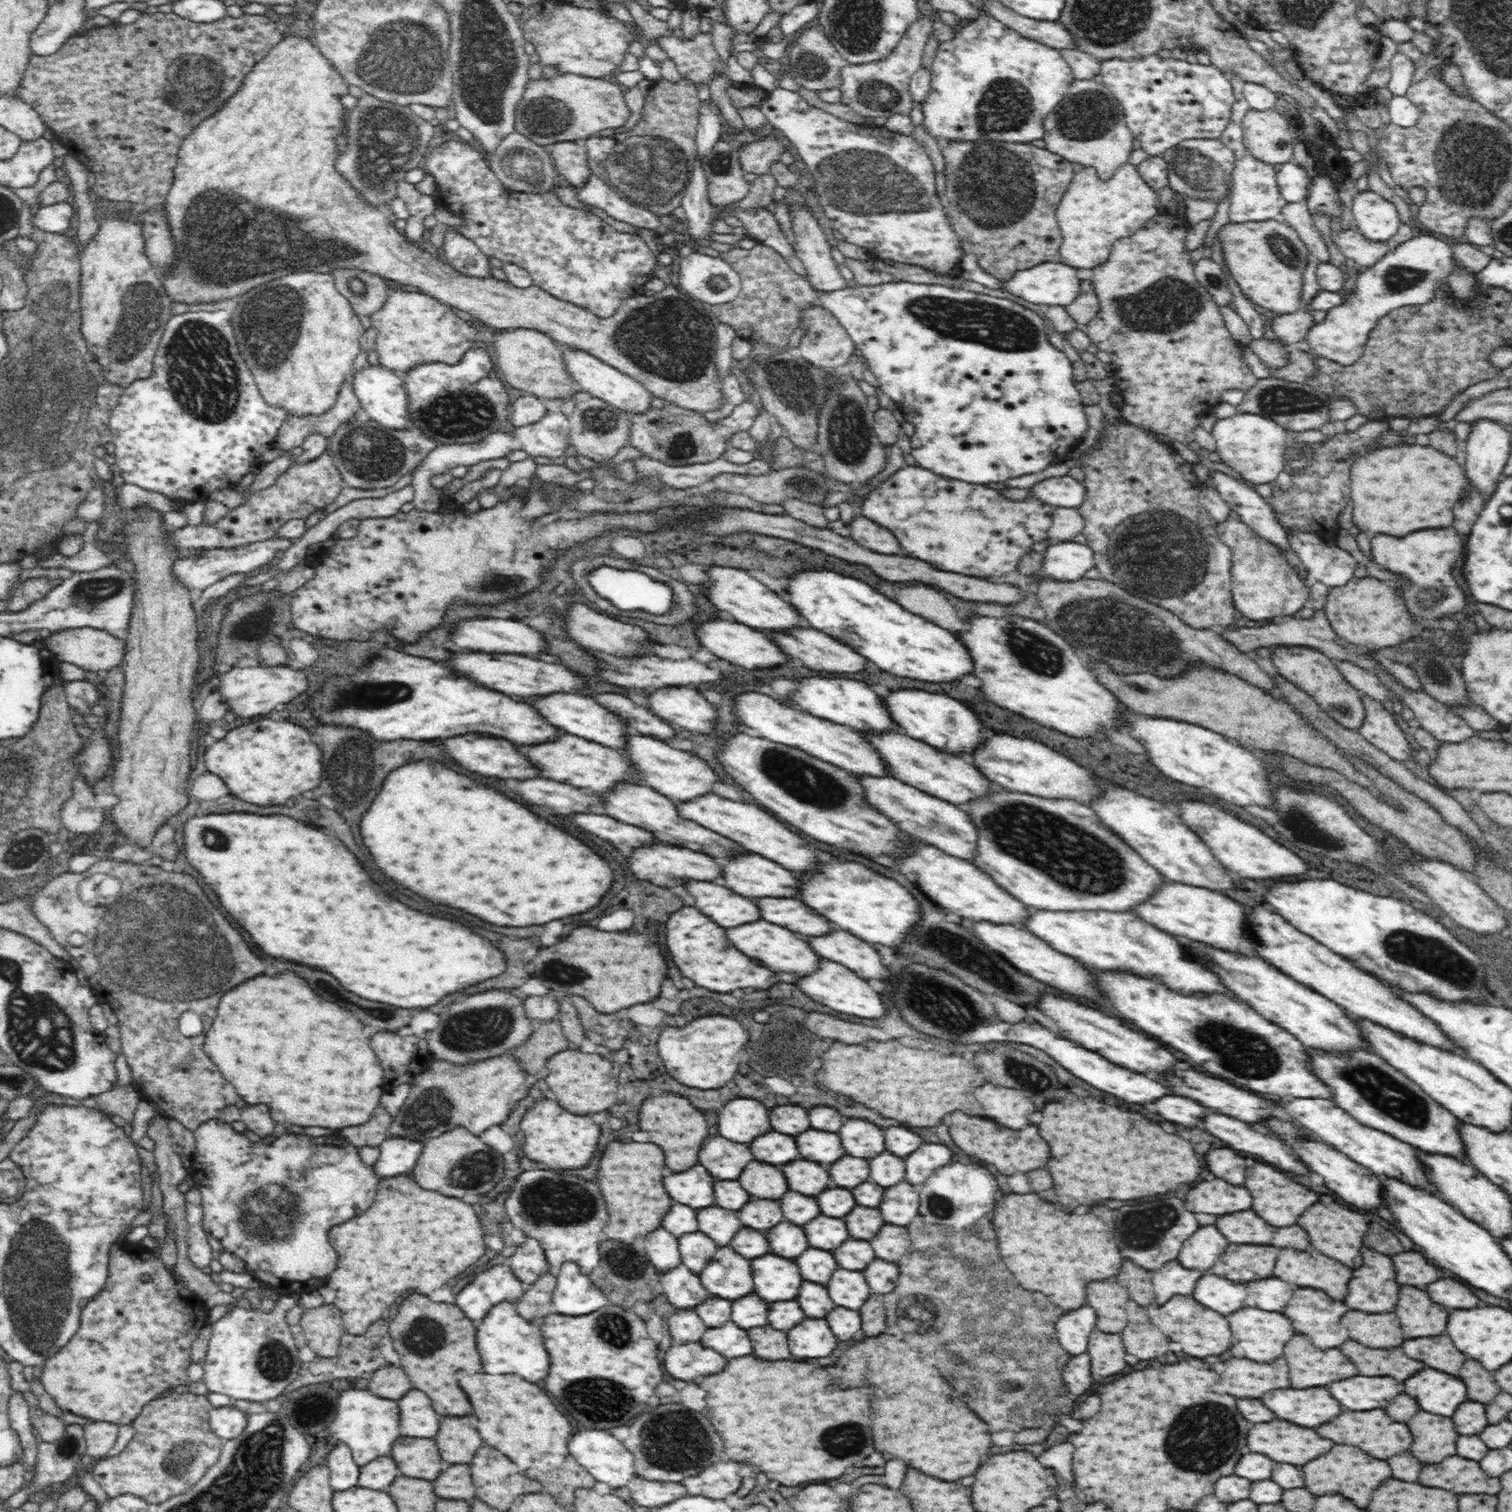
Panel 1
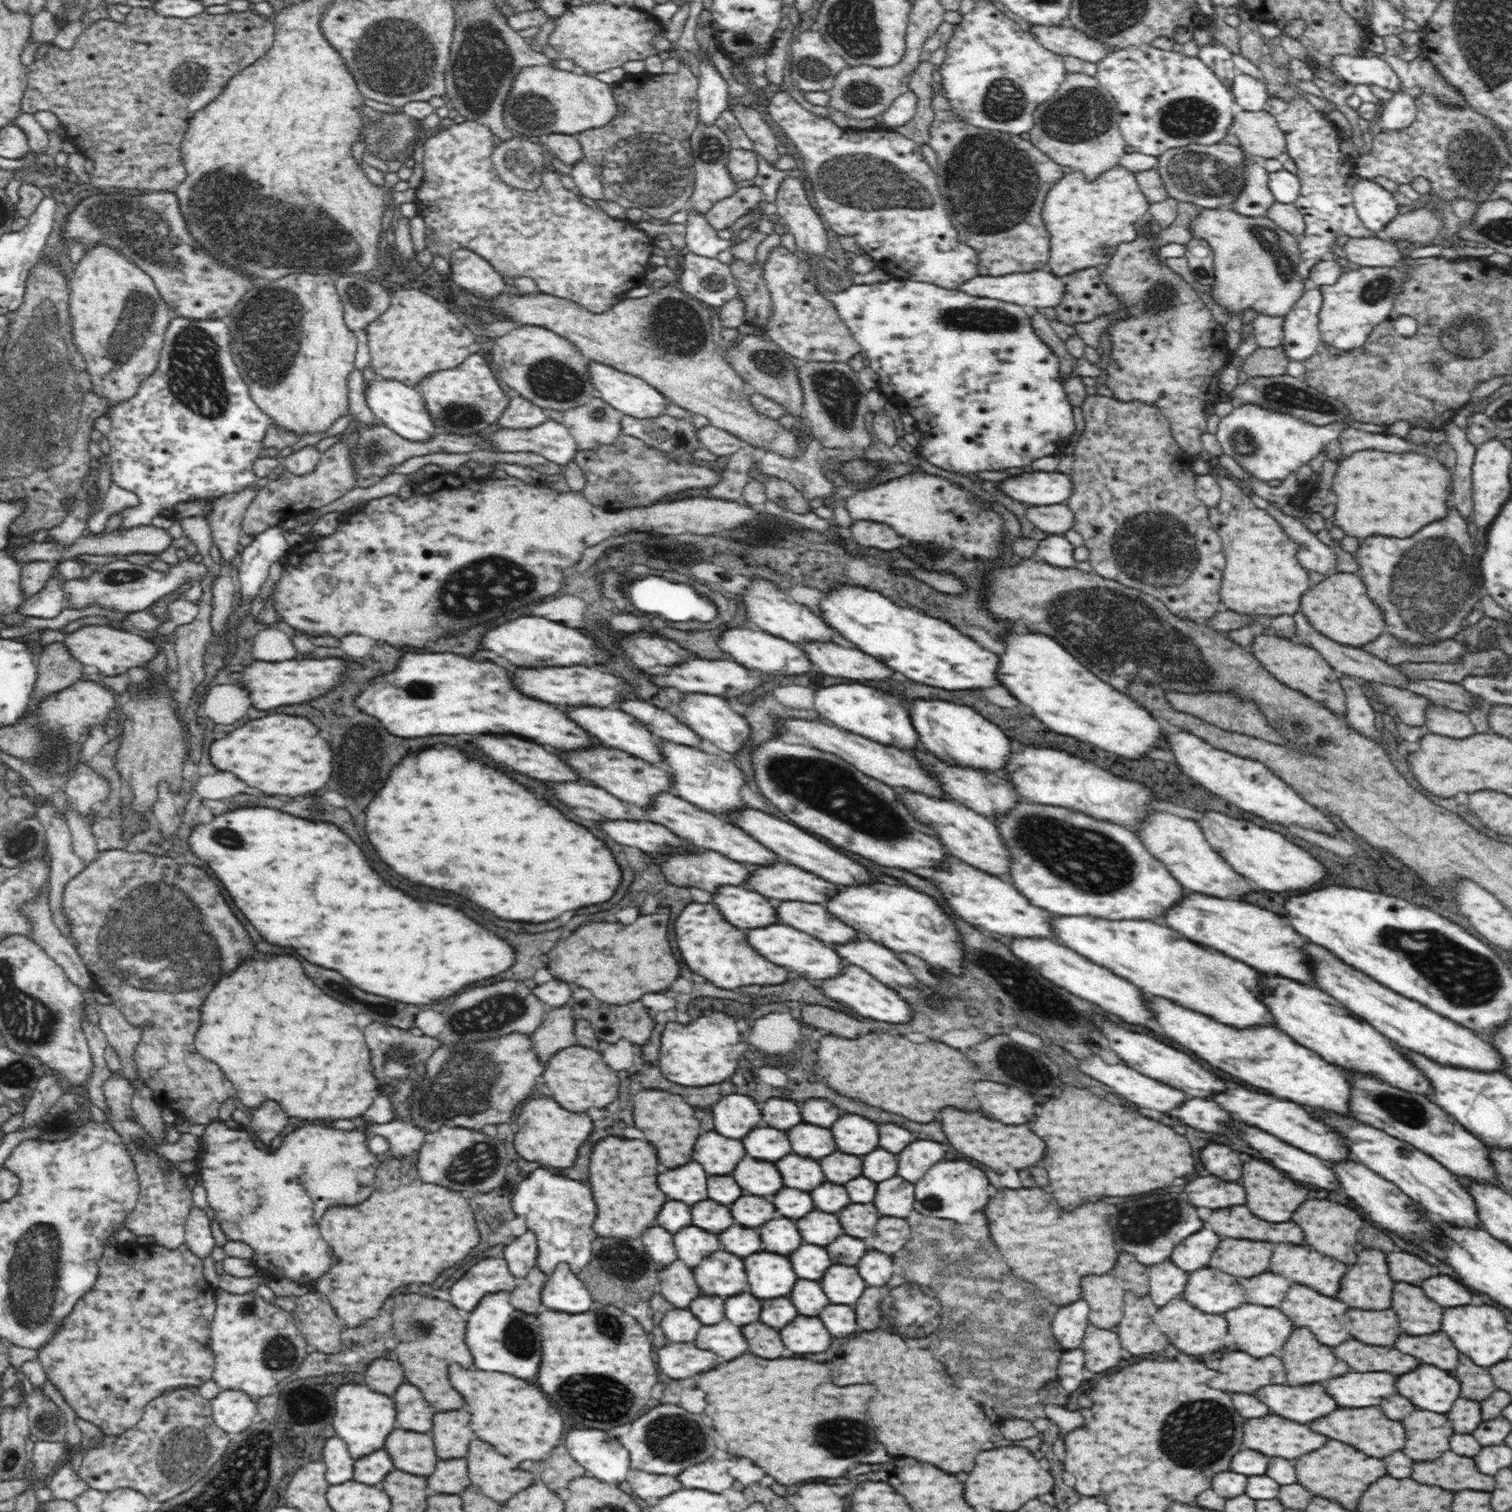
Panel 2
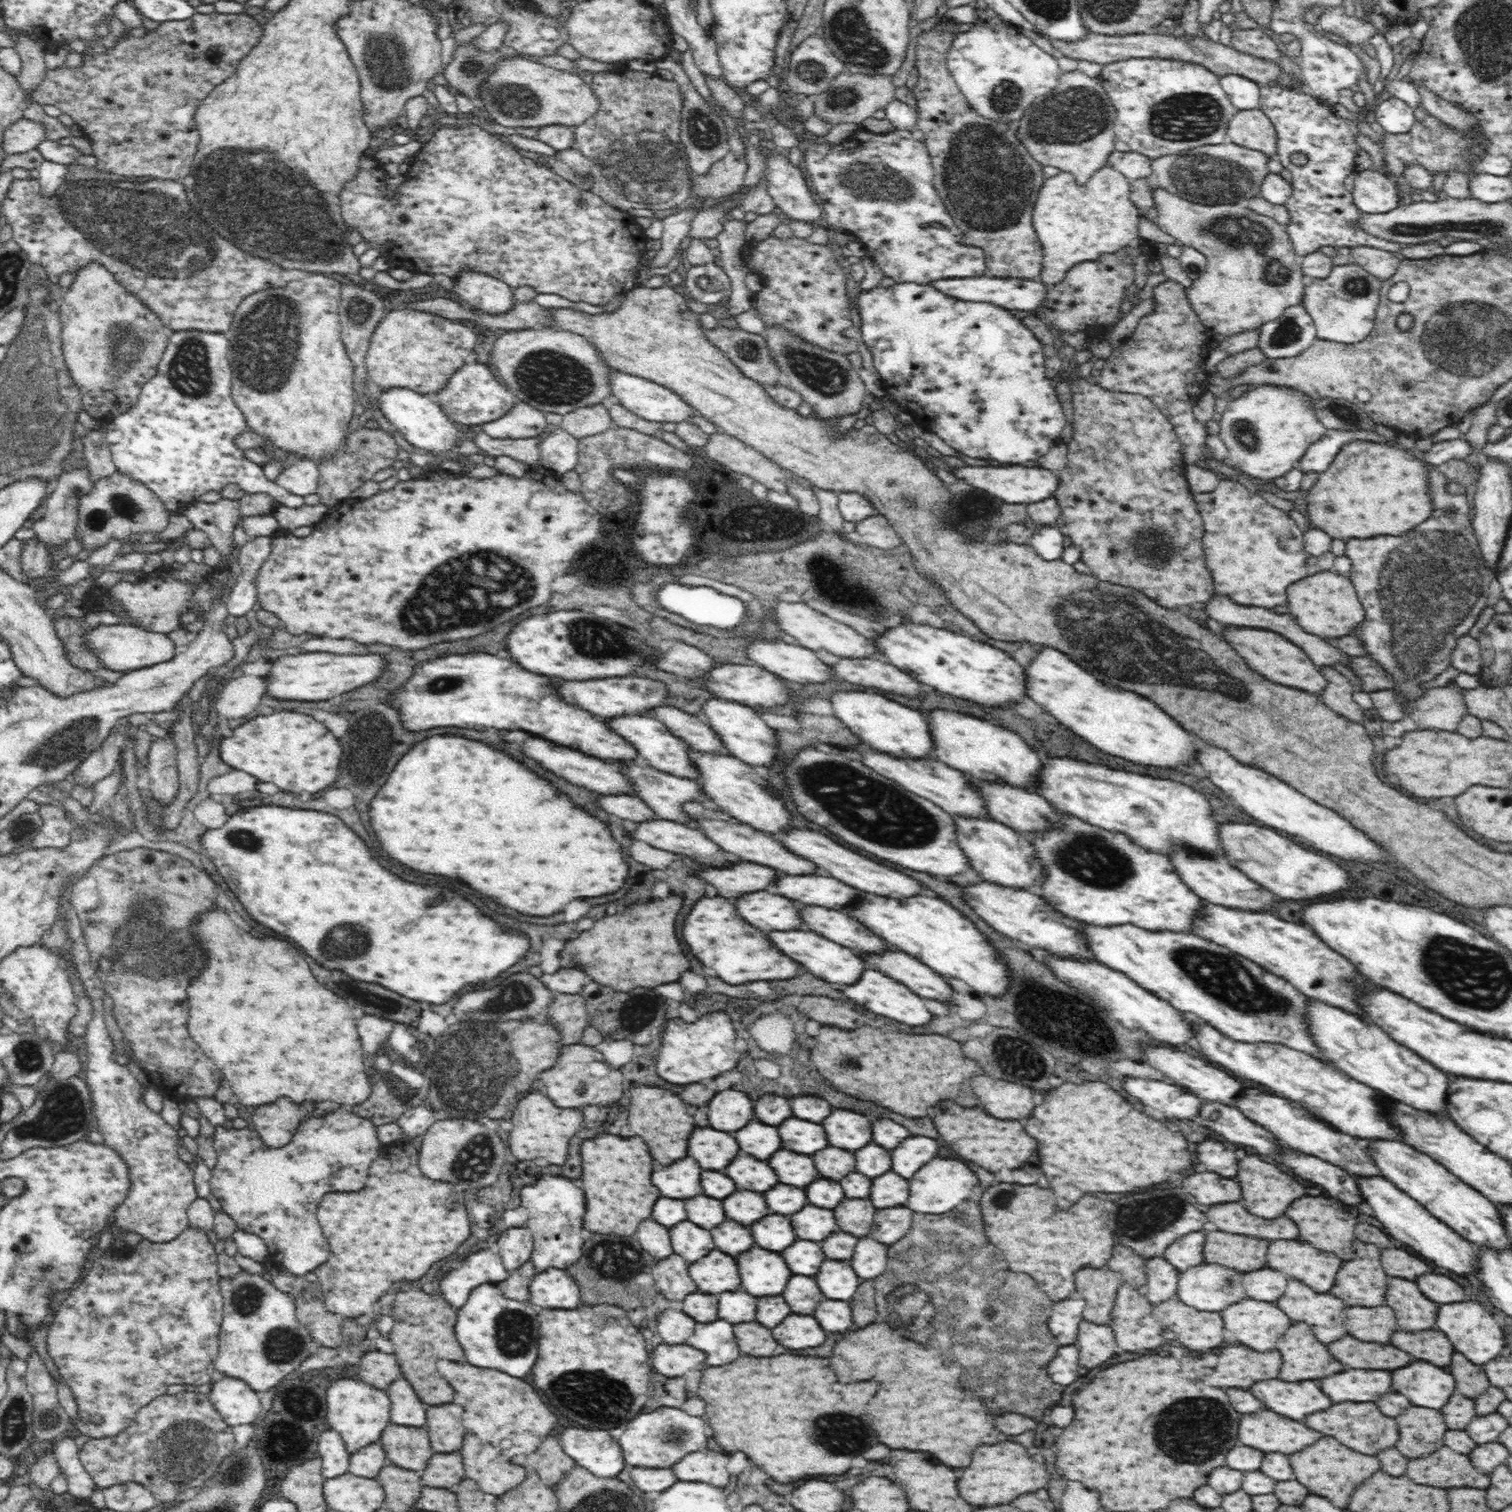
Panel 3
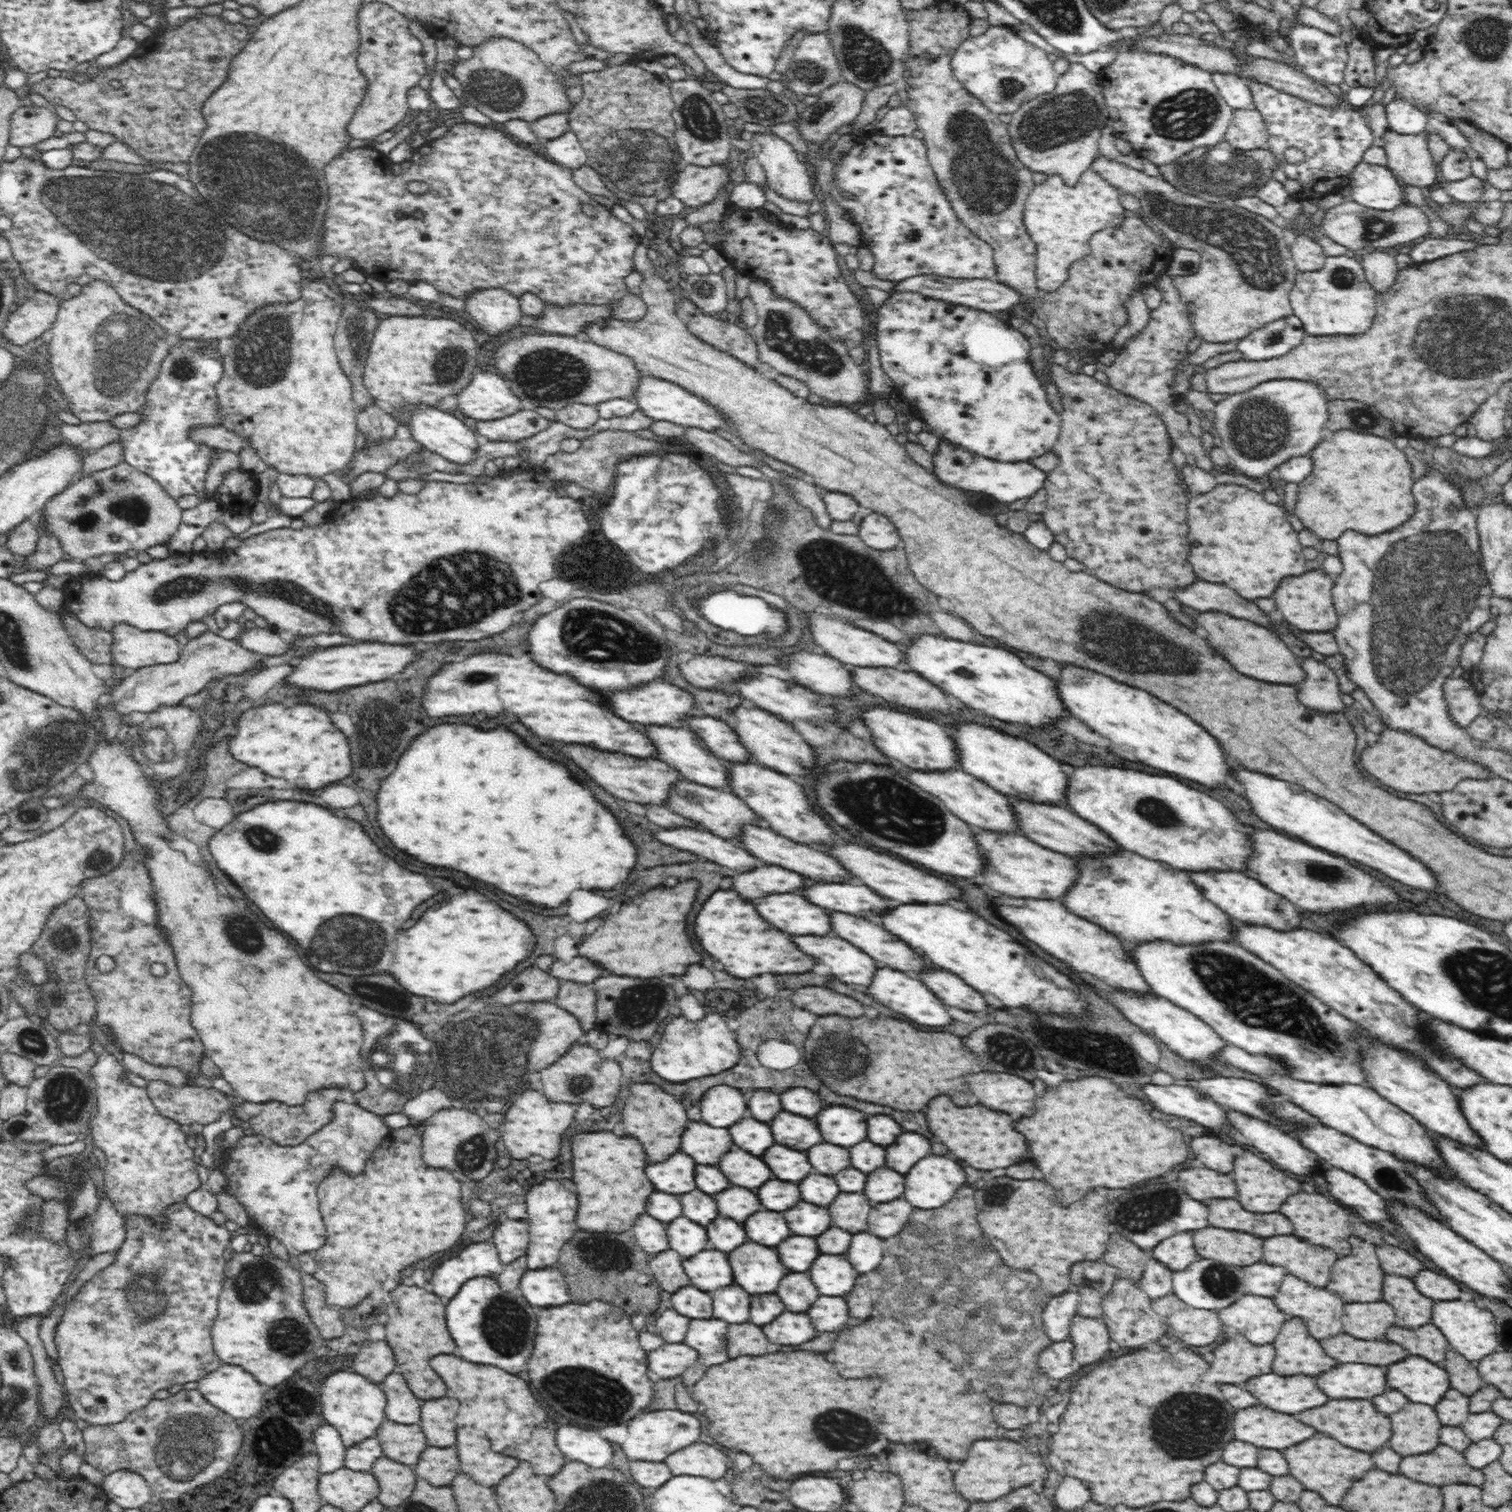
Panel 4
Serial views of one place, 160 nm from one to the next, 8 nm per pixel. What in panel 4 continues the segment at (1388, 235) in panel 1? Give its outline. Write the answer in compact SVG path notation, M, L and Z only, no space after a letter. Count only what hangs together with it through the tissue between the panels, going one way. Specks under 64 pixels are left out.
M1363 160L1350 172L1350 180L1345 187L1350 192L1348 200L1376 210L1392 210L1405 200L1404 184L1388 166Z

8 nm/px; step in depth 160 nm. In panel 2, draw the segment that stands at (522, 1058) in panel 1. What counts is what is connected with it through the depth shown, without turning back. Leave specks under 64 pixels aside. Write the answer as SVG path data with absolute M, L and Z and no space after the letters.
M571 1003L546 1007L542 1024L530 1035L537 1057L544 1062L562 1049L578 1044Z

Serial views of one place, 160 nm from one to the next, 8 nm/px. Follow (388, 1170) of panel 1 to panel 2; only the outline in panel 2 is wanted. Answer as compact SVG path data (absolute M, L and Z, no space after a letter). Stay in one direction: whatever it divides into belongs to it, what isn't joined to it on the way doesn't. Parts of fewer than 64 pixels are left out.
M394 1119L386 1123L366 1123L363 1128L368 1134L380 1135L386 1138L393 1156L415 1157L417 1150L422 1146L426 1130L416 1126L410 1120Z

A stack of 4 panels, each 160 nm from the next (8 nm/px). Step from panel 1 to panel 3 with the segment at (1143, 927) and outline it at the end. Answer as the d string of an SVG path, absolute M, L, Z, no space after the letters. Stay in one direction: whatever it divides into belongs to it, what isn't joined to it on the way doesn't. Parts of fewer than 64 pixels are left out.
M1083 924L1080 937L1096 961L1123 972L1142 988L1167 1000L1176 1010L1208 1023L1228 1038L1286 1044L1288 1048L1302 1048L1302 1052L1310 1052L1310 1056L1322 1060L1322 1052L1314 1048L1314 1040L1306 1036L1306 1024L1302 1024L1302 1008L1306 1008L1306 1000L1310 998L1295 986L1200 936L1152 932L1136 926Z

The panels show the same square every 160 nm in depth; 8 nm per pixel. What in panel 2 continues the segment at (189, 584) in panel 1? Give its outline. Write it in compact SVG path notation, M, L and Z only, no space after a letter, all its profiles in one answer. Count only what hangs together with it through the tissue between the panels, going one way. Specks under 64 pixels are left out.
M183 556L180 561L172 565L166 573L158 572L147 566L132 564L126 559L117 559L111 563L101 566L99 571L94 571L88 580L69 580L65 584L65 598L69 598L71 608L84 608L88 604L95 602L98 606L106 606L110 610L118 612L140 612L162 598L164 594L170 594L176 590L184 580L190 580L192 583L196 580L202 580L206 574L204 564L187 561Z

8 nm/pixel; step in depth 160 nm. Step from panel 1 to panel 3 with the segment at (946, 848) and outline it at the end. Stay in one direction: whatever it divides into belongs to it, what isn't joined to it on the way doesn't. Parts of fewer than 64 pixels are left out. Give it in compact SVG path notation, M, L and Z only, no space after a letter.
M957 816L955 828L959 848L984 880L1018 889L1042 884L1042 864L1034 860L1034 848L1030 848L1030 842L1026 840L1026 836L1022 836L1022 833L992 818L979 817Z

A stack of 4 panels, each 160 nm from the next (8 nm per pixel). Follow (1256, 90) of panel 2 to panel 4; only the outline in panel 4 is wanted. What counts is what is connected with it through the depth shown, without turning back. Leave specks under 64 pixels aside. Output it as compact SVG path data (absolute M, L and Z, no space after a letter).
M1210 72L1212 82L1218 87L1222 98L1234 110L1254 110L1252 93L1246 85L1245 78L1233 72Z

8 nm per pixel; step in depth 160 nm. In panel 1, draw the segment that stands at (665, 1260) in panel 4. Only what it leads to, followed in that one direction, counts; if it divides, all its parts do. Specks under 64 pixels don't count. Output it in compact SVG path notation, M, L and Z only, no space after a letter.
M682 1262L672 1271L659 1272L658 1282L667 1300L676 1308L693 1309L710 1296L696 1273Z

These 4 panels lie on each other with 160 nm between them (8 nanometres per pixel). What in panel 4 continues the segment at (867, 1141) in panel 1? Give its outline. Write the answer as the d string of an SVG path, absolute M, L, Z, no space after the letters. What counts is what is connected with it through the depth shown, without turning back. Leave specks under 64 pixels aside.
M828 1106L818 1112L816 1120L824 1140L830 1144L848 1148L866 1140L866 1118L854 1108Z

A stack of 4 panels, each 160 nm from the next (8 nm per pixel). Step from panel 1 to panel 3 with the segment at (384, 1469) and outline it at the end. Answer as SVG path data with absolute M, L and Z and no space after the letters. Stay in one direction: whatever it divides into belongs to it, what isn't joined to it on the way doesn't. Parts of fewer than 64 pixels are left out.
M380 1442L368 1444L350 1453L349 1472L354 1476L376 1479L379 1470L390 1464Z

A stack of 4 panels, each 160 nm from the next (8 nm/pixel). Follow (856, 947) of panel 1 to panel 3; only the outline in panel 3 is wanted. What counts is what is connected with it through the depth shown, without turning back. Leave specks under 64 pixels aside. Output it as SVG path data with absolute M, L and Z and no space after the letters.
M886 952L882 956L864 954L868 964L878 966L886 976L898 980L900 984L906 984L912 992L916 992L922 998L932 998L944 1002L954 1000L952 986L946 981L946 977L934 972L927 964L905 952Z

